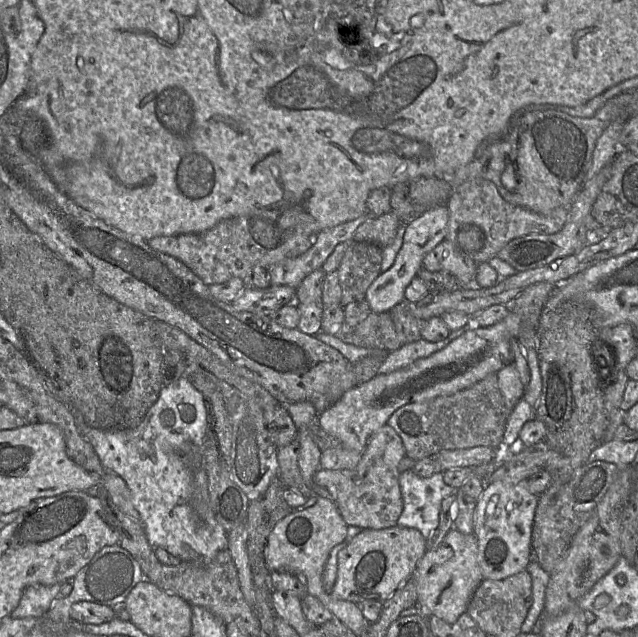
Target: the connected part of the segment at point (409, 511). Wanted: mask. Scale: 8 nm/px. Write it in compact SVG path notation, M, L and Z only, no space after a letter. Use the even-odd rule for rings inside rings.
M412 469L400 473L399 486L403 510L397 525L415 528L429 538L439 524L442 500L455 494L456 489L444 482L442 472L423 478Z

